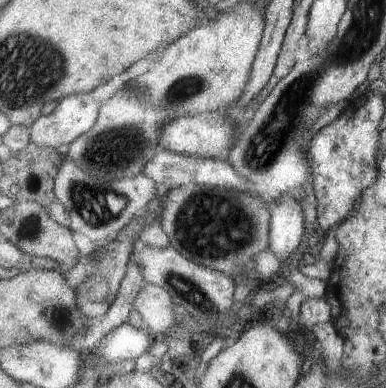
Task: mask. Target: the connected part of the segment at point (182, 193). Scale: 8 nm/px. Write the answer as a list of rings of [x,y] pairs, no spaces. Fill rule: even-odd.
[[[198,184],[181,185],[176,189],[167,189],[162,198],[160,223],[169,235],[173,245],[185,258],[223,271],[236,279],[255,276],[255,258],[259,252],[270,247],[272,220],[268,202],[257,193],[240,191],[231,187],[205,186]]]

